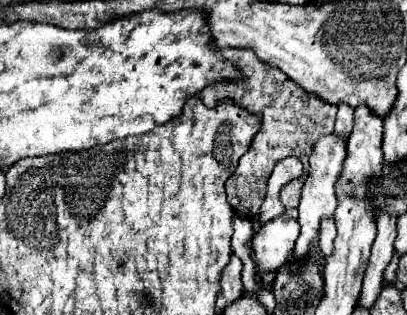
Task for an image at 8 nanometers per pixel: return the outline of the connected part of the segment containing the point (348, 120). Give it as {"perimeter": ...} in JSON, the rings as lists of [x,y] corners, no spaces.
{"perimeter":[[[346,103],[338,105],[338,117],[336,117],[336,129],[334,129],[336,133],[350,135],[350,131],[352,131],[352,113],[354,113],[354,109],[348,107]]]}

